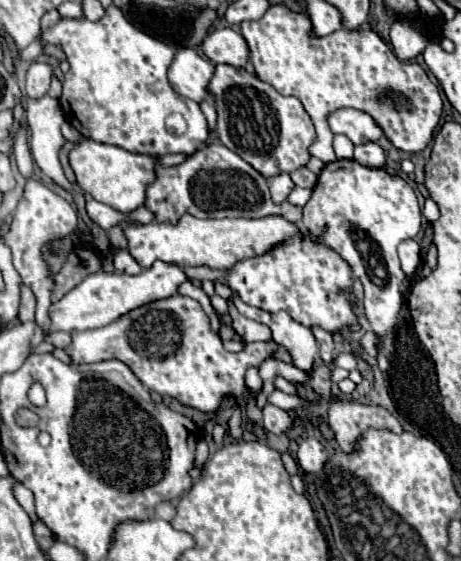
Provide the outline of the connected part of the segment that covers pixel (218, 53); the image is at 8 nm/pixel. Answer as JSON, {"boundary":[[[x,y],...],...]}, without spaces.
{"boundary":[[[232,28],[214,30],[202,42],[204,56],[214,64],[230,64],[234,68],[242,68],[248,62],[248,44],[240,32]]]}

